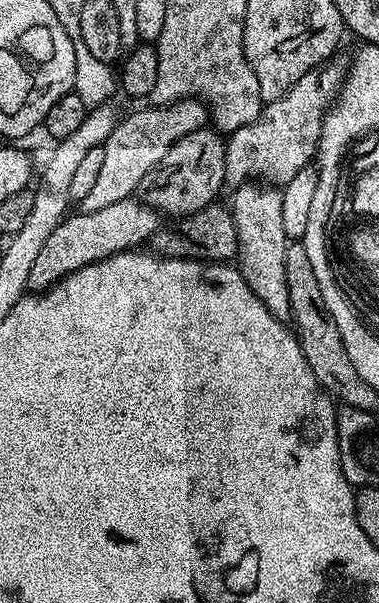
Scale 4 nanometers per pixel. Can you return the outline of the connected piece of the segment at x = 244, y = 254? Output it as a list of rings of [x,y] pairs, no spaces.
[[[245,182],[233,192],[230,209],[237,226],[235,267],[274,318],[291,321],[290,290],[286,286],[286,250],[290,241],[282,226],[282,191],[267,182]]]

